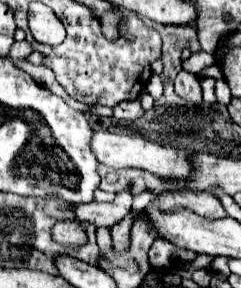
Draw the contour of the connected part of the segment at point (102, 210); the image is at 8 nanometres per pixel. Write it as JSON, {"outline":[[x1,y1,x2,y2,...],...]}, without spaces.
{"outline":[[118,193,112,203,82,203,72,205,72,213,78,221,88,221,96,227,112,227,120,219,124,219,130,211,132,195,130,193]]}

